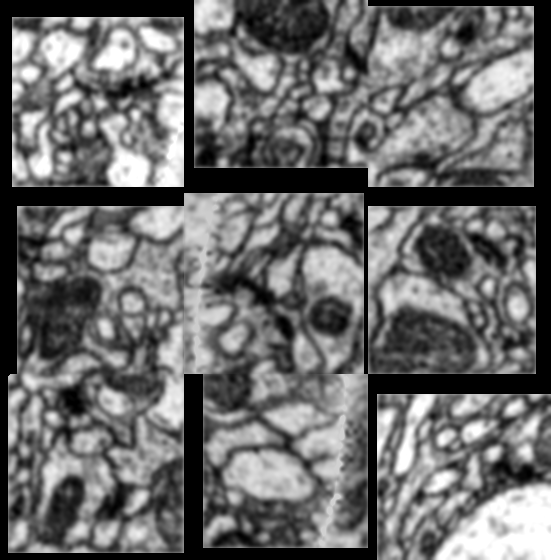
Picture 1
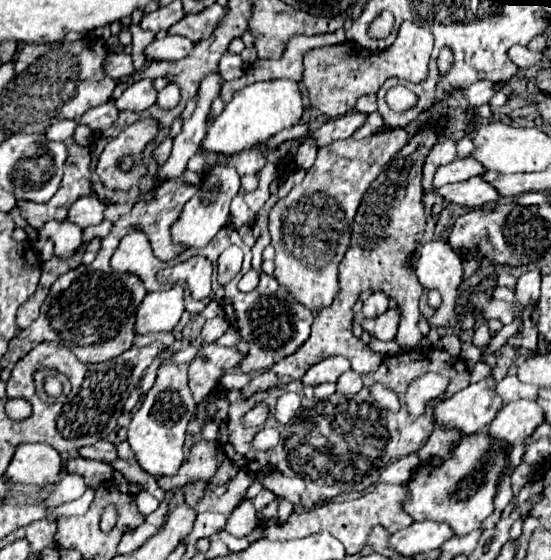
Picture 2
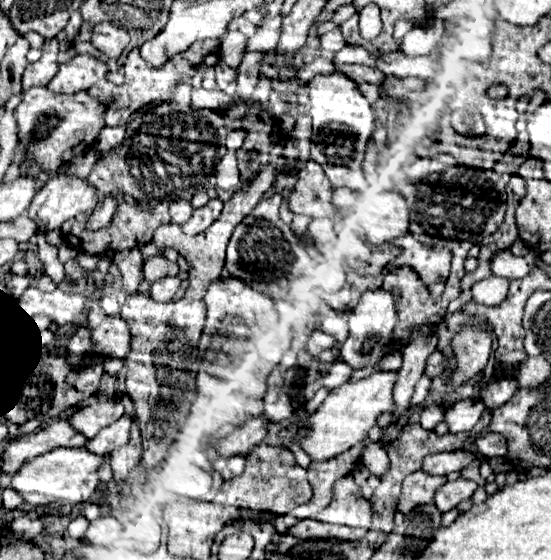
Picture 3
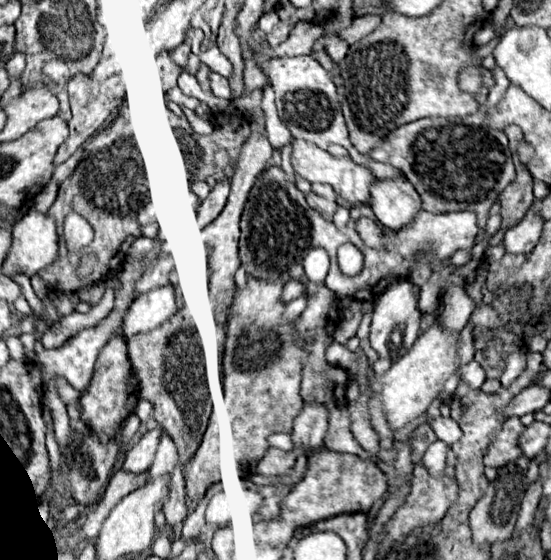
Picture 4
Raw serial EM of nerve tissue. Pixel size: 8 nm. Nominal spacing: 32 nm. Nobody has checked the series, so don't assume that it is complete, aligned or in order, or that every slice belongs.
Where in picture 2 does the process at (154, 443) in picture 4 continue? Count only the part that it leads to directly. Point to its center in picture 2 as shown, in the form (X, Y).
(476, 192)

